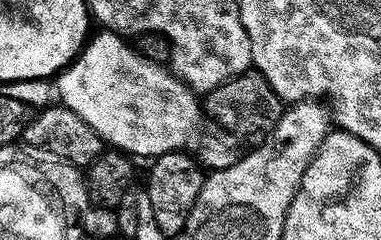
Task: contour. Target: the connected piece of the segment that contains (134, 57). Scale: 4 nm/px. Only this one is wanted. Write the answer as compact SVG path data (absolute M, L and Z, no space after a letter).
M104 29L97 32L82 47L77 58L56 76L57 95L67 109L79 113L95 133L110 148L124 151L130 157L149 155L156 157L168 151L180 151L188 148L189 138L197 131L203 120L203 103L198 92L193 91L186 83L178 79L168 66L147 61L116 31Z

